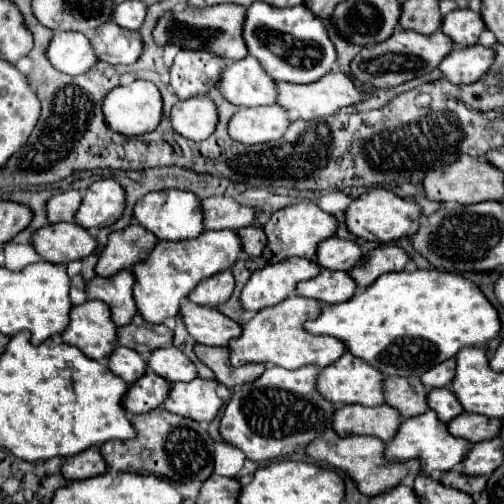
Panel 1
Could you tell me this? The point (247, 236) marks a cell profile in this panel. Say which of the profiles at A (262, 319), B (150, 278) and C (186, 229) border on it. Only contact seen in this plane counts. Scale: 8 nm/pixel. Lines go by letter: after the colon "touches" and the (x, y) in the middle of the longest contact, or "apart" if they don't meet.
A: apart
B: touches (240, 242)
C: apart

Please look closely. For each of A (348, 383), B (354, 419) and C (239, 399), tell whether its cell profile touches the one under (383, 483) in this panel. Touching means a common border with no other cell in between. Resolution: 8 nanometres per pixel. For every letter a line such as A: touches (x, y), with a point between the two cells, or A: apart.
A: apart
B: touches (357, 435)
C: touches (316, 437)

